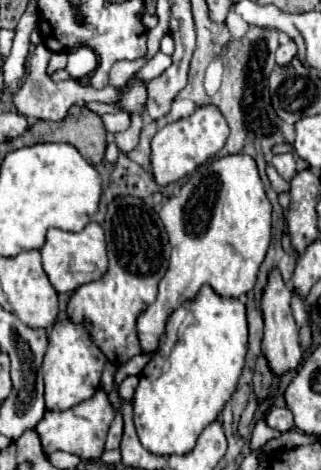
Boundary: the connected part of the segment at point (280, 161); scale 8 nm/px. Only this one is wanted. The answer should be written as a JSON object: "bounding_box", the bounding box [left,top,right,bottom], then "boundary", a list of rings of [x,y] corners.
{"bounding_box":[272,154,296,180],"boundary":[[[292,154],[274,156],[274,158],[272,158],[272,166],[278,170],[278,174],[280,174],[284,180],[292,180],[292,176],[296,174],[296,162],[294,162],[294,156],[292,156]]]}

